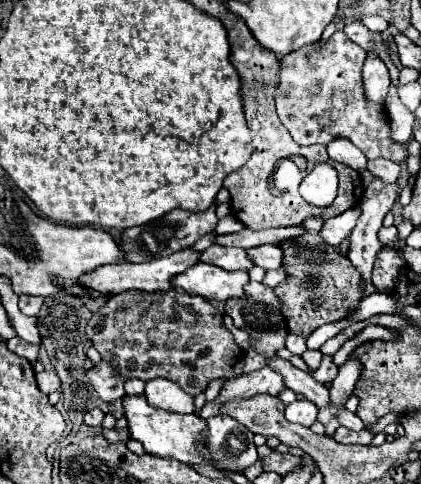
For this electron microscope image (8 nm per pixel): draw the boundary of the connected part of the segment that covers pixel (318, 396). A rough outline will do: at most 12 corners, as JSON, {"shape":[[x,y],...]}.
{"shape":[[274,356],[268,364],[286,386],[318,408],[330,406],[330,390],[310,374]]}

